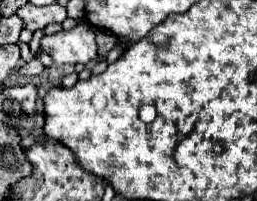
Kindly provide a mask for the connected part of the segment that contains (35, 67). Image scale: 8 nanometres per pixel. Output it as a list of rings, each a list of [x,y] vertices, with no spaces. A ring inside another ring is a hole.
[[[34,57],[32,61],[28,61],[28,63],[24,63],[22,67],[20,67],[20,75],[40,75],[44,71],[44,65]]]

